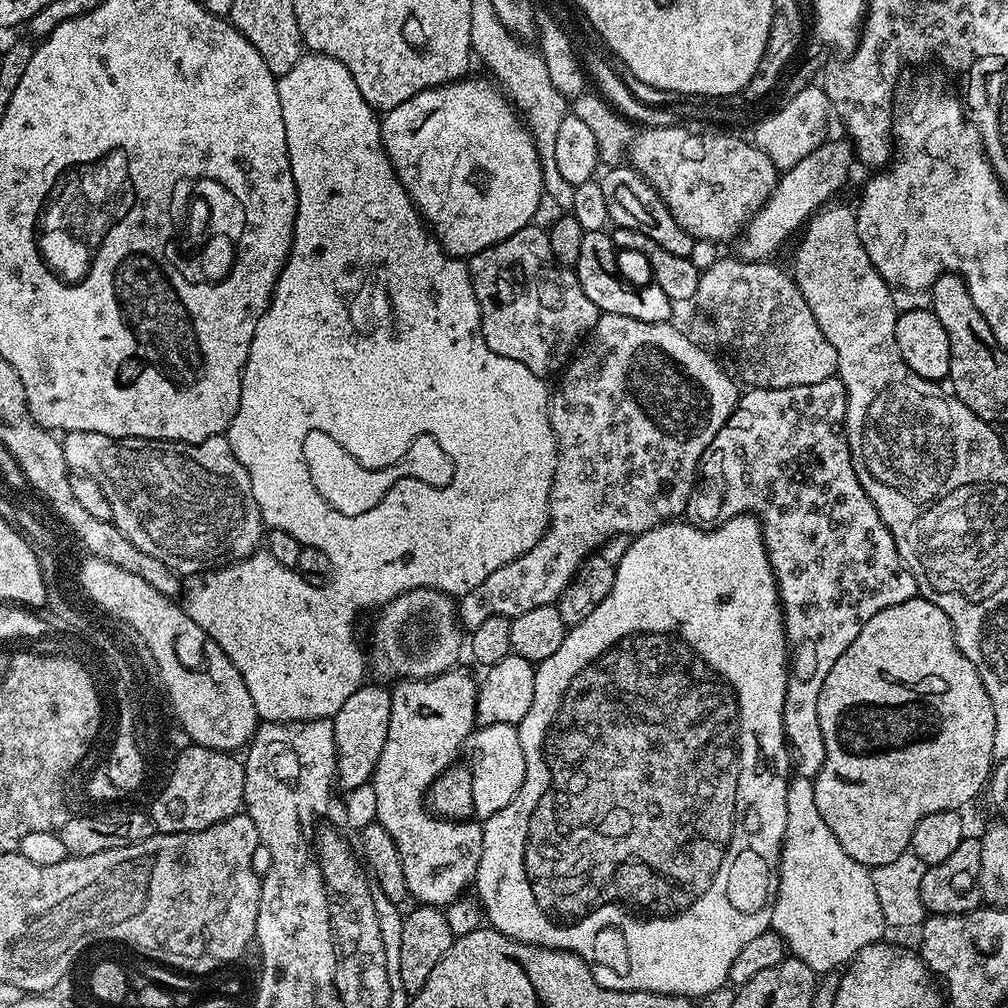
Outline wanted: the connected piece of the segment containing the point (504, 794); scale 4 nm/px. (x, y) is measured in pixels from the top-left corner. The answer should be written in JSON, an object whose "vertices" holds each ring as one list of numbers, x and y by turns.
{"vertices":[[492,723,479,727,470,742,472,756,468,762,471,774,474,814,480,818,493,816,508,806,522,788,526,776,526,758,519,729,508,723]]}

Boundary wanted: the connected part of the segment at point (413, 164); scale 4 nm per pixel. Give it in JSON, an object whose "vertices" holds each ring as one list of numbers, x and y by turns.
{"vertices":[[465,78,456,80,453,84,443,84,437,88,422,90,418,94,406,98,406,102,387,109,380,121,380,133,382,134,382,142,384,143,384,153,390,158,390,162,396,171,396,176,410,194,413,204,420,211,425,224,431,228,433,236,439,240,440,245,450,255,461,258,476,256,482,250,486,250,506,238,510,238,510,234,518,234,518,230,529,227,533,223,532,220,534,212,538,207,539,199,545,194,542,166,539,164,538,150,535,148,535,142,532,140,531,133,528,131,528,125,518,115,516,108,513,107,513,103,509,100,508,96,491,79,472,79]]}

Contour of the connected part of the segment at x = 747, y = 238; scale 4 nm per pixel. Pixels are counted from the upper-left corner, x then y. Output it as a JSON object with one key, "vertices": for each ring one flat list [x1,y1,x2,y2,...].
{"vertices":[[825,139,798,166,790,166,779,173,776,185,763,206,752,215,739,237,739,259,749,262,764,262,772,256,788,239,791,241,804,225,833,199,832,196,848,180,848,171,854,165,854,149,847,139]]}

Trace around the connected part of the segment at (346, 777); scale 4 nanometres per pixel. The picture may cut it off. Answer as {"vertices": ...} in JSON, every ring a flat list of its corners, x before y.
{"vertices":[[365,682,361,684,346,702,342,710,331,717,334,726,334,746,338,757,338,784,344,788,360,788,371,781,378,766,378,757,382,755,382,746,386,746,386,734,390,730,390,706,393,693,380,684]]}

